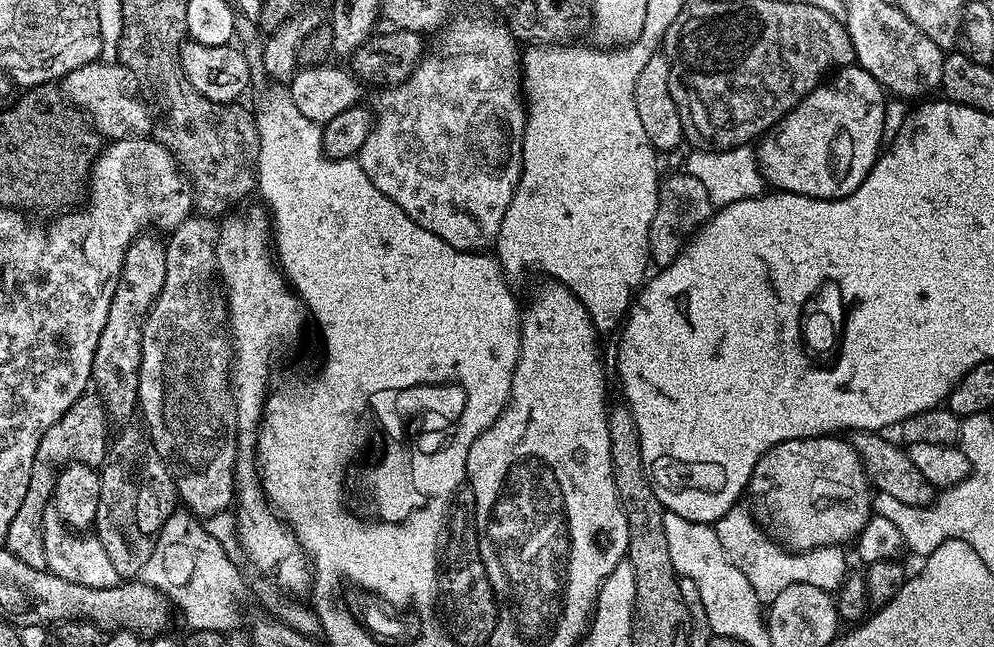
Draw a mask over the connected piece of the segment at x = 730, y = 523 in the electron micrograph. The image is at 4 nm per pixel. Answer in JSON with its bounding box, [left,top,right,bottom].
[714,503,848,604]

